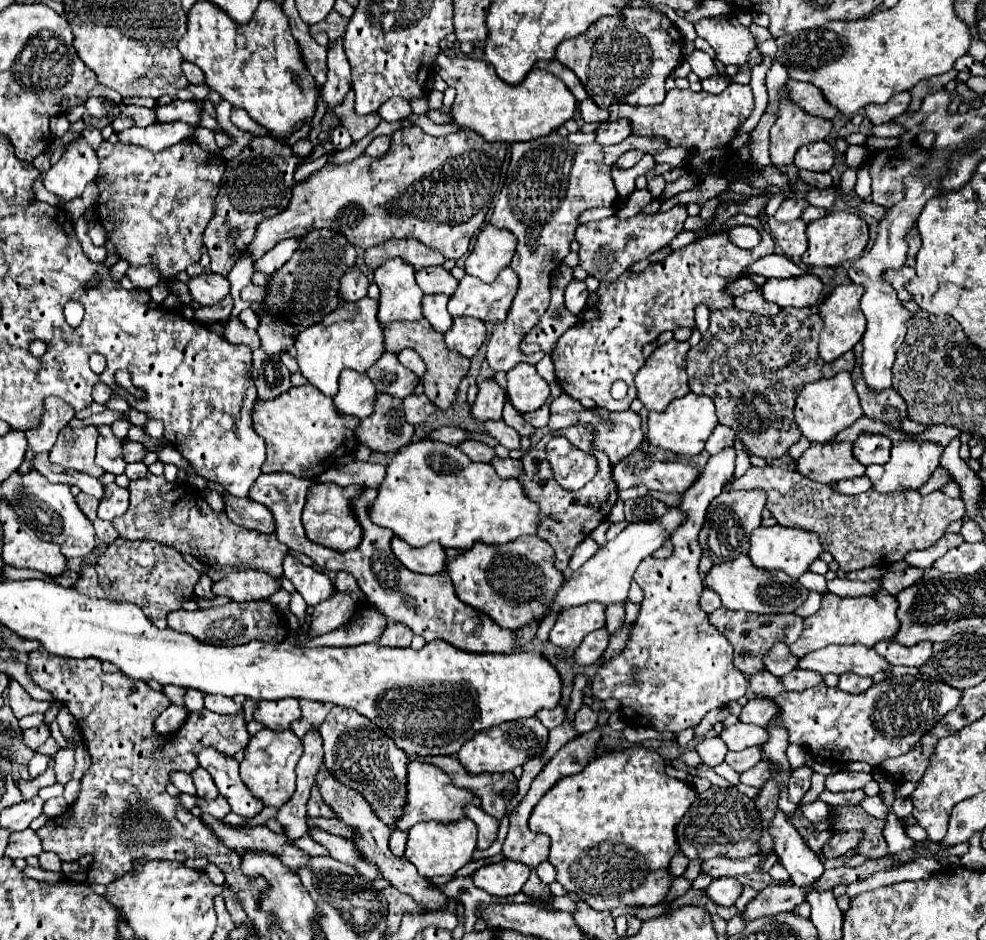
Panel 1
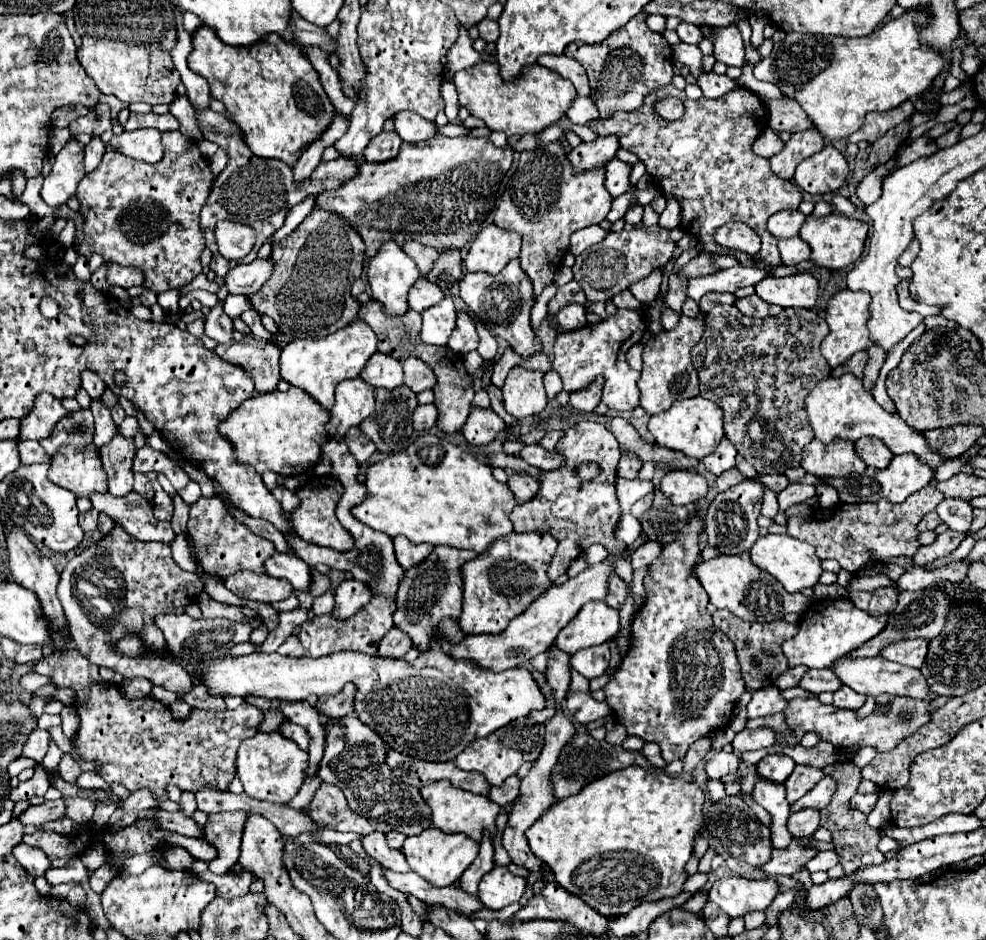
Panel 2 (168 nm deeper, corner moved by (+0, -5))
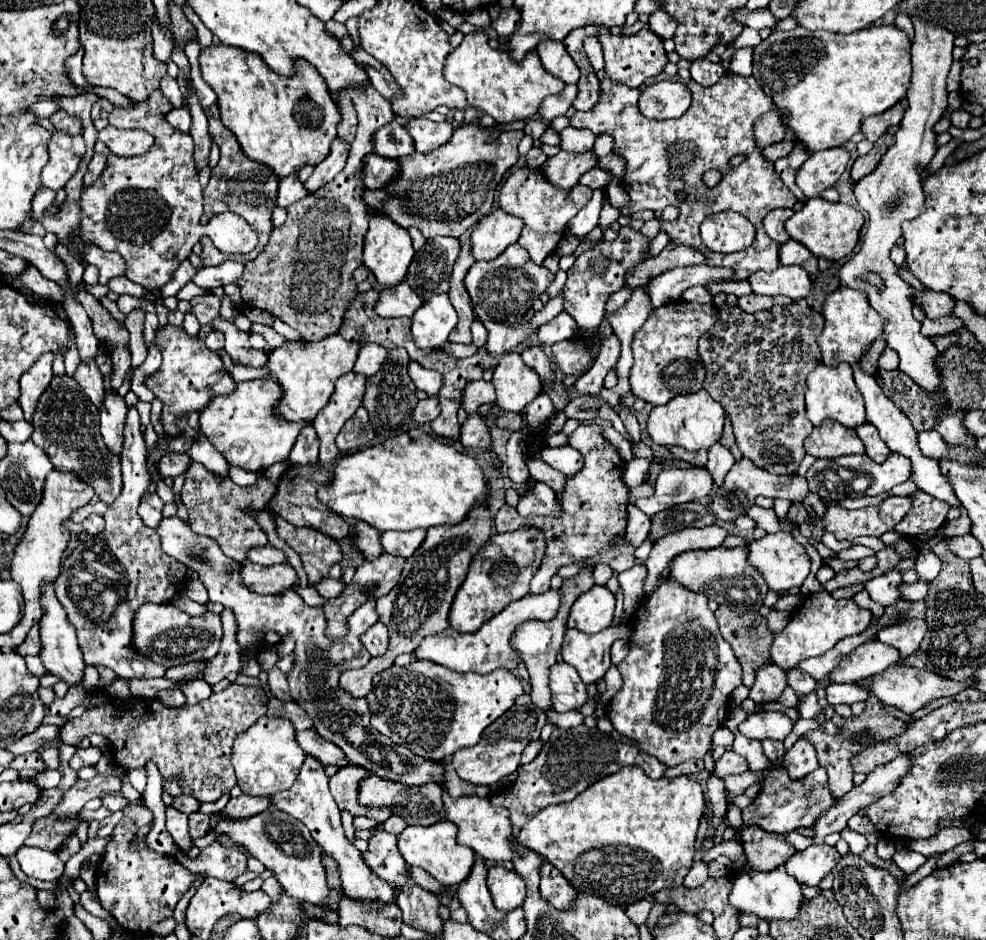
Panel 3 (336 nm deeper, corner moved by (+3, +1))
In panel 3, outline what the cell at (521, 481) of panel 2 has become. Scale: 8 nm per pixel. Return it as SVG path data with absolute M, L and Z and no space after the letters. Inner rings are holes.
M536 483L534 487L526 489L520 495L520 503L518 503L518 513L522 517L528 515L558 515L558 505L554 499L554 491L546 485L546 483Z

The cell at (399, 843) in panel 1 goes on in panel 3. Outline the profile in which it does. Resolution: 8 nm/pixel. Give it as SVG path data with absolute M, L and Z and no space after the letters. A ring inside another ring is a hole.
M392 815L386 823L382 823L382 829L384 831L390 831L394 835L400 835L400 831L406 829L406 821L402 817L398 817L398 815Z

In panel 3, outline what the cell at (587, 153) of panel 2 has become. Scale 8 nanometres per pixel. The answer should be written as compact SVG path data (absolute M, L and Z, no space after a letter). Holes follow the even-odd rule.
M594 149L590 151L582 151L582 153L572 153L572 151L560 151L554 157L548 157L548 161L542 165L542 171L546 171L546 177L566 189L572 187L574 183L578 183L578 179L594 169L598 163L598 155Z

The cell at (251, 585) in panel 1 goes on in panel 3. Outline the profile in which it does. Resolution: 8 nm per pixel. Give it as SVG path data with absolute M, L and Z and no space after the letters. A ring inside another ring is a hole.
M244 563L240 569L242 585L248 587L254 593L260 595L282 595L296 583L296 571L284 563L284 565L272 565L272 567L258 567L256 563Z

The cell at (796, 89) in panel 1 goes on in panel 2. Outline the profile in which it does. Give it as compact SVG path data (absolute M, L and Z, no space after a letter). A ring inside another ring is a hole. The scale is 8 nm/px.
M783 97L781 101L769 101L767 103L767 115L769 115L769 129L775 133L781 131L797 131L797 129L811 129L813 123L803 113L803 109L797 105L797 101Z

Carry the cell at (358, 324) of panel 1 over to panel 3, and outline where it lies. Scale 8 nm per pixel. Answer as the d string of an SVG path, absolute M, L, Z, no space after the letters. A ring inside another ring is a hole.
M340 333L328 335L320 341L286 341L276 347L268 357L268 367L284 389L282 401L276 405L276 415L290 421L312 421L328 403L336 379L352 371L360 347L362 343L350 343Z

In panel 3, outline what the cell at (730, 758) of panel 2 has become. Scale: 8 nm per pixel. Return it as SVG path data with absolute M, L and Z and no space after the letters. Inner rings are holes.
M724 751L724 755L714 763L714 775L724 777L724 775L740 775L746 771L746 759L742 759L734 751Z

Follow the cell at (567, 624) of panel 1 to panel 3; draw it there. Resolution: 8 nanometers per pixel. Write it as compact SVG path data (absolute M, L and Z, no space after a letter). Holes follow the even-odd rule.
M594 585L590 591L582 593L568 615L566 627L568 629L578 629L582 633L600 633L606 627L610 627L614 619L614 607L616 607L616 597L600 585Z

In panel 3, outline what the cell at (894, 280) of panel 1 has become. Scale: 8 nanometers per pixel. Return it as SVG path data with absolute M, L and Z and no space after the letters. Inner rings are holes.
M916 291L912 297L914 305L918 305L928 319L938 319L944 317L952 311L954 307L954 299L950 299L946 293L936 293L936 291Z

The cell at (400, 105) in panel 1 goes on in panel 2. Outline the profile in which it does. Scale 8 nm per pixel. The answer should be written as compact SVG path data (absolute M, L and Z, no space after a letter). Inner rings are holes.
M401 111L393 119L395 119L397 135L407 143L421 143L439 135L439 131L435 129L435 123L425 121L423 117L417 117L417 113Z

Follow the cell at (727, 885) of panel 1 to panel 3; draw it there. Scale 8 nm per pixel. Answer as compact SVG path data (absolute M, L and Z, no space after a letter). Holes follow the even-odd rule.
M784 867L774 871L748 871L740 873L732 879L730 889L730 905L744 913L754 913L762 919L794 919L798 915L798 907L802 903L800 883L786 873Z

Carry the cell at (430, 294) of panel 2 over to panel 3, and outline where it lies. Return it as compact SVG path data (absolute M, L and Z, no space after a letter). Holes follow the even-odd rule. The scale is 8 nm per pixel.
M402 281L398 287L380 291L376 311L382 317L412 317L422 303L424 299L406 281Z

